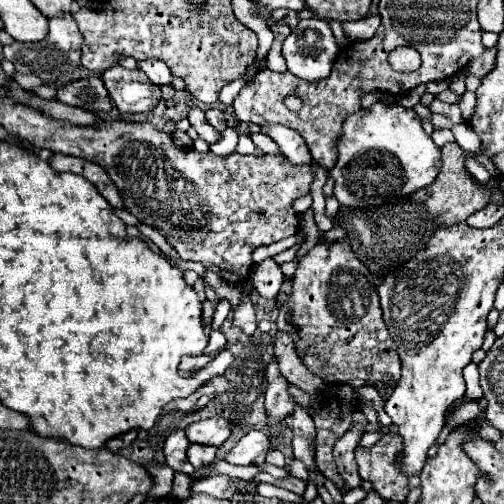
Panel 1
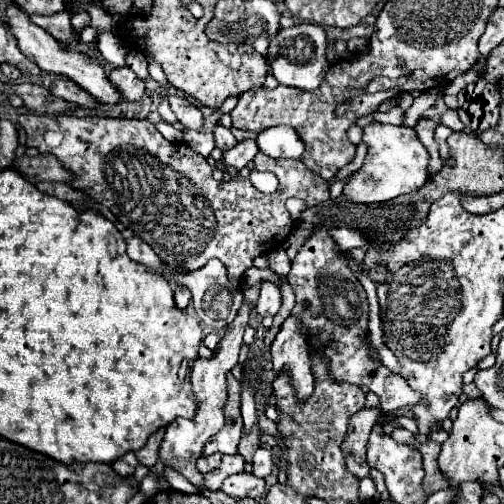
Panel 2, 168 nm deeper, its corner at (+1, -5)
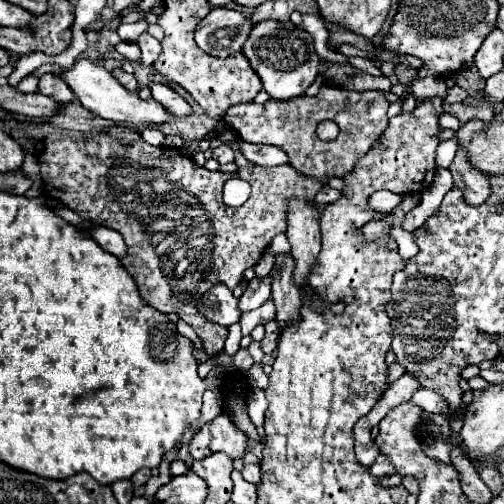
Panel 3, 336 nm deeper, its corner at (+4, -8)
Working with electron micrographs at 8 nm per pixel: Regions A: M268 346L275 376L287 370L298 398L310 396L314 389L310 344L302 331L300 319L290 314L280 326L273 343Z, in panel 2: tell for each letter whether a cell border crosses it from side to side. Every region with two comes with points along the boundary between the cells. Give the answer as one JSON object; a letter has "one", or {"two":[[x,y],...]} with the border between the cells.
{"A":"one"}

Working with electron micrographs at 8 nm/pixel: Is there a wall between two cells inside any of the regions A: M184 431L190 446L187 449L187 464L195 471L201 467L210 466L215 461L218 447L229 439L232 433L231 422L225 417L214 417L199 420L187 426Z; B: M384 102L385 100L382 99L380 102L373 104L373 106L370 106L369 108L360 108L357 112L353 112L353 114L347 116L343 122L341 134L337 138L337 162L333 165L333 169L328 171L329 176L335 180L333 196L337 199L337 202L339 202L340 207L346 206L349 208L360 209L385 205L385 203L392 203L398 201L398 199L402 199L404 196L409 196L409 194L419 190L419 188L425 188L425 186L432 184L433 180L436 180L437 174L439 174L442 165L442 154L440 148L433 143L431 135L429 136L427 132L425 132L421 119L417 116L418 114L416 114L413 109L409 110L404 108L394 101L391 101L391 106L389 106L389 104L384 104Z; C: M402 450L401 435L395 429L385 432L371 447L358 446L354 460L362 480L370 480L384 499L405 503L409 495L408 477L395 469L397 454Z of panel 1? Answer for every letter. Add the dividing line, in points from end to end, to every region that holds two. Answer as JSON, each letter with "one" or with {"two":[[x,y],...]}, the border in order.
{"A":{"two":[[190,443],[202,443],[217,447]]},"B":"one","C":"one"}

